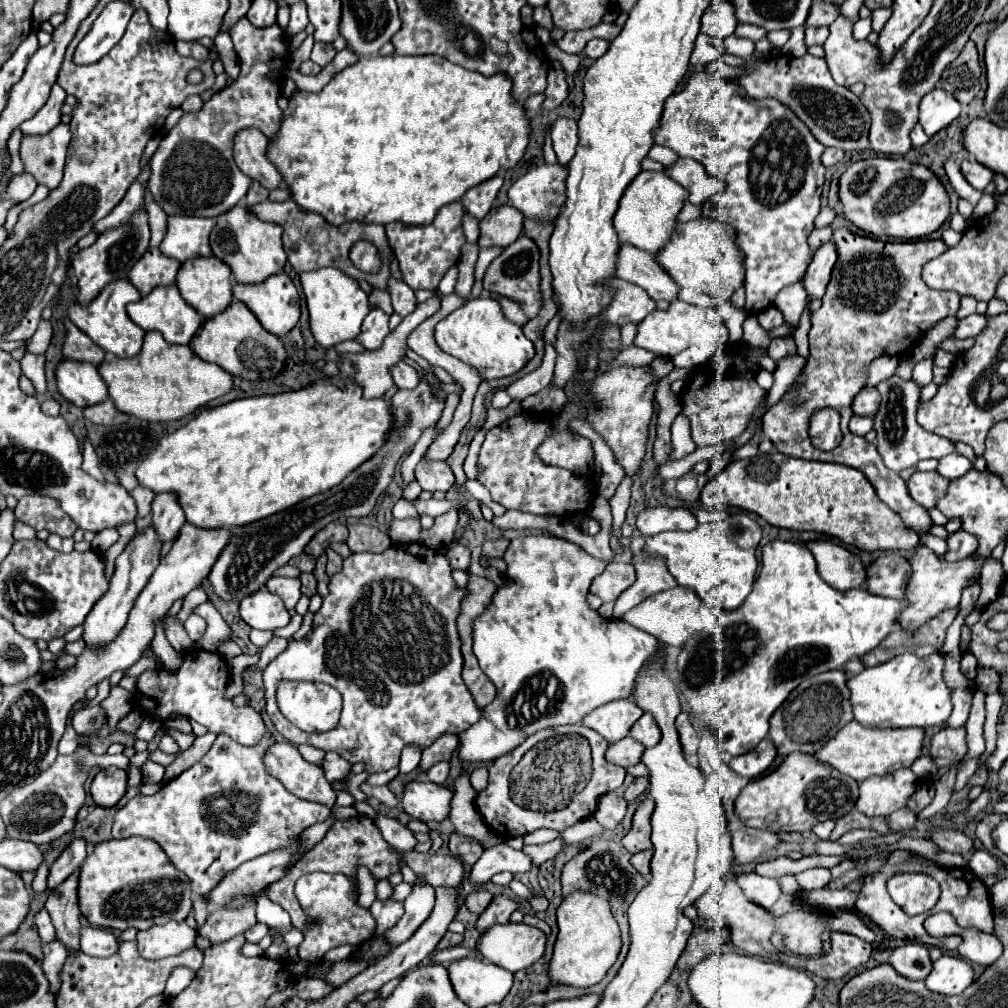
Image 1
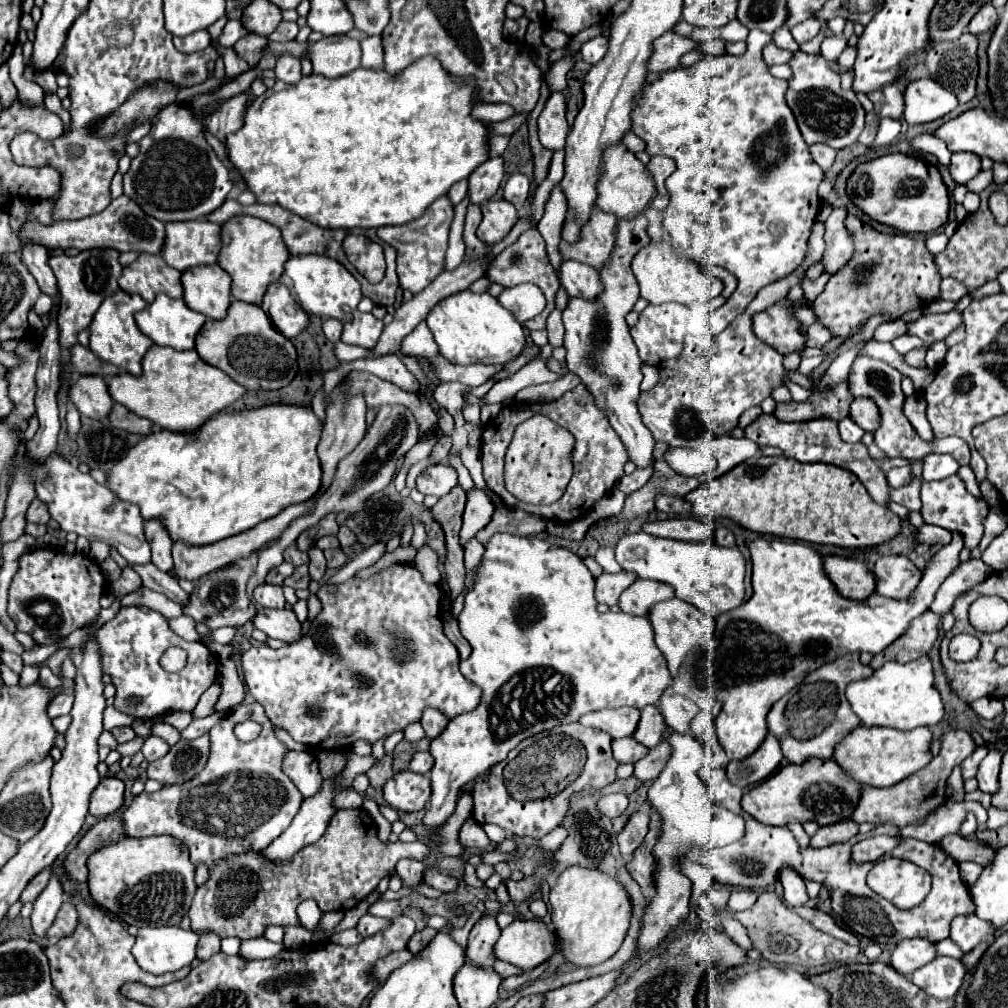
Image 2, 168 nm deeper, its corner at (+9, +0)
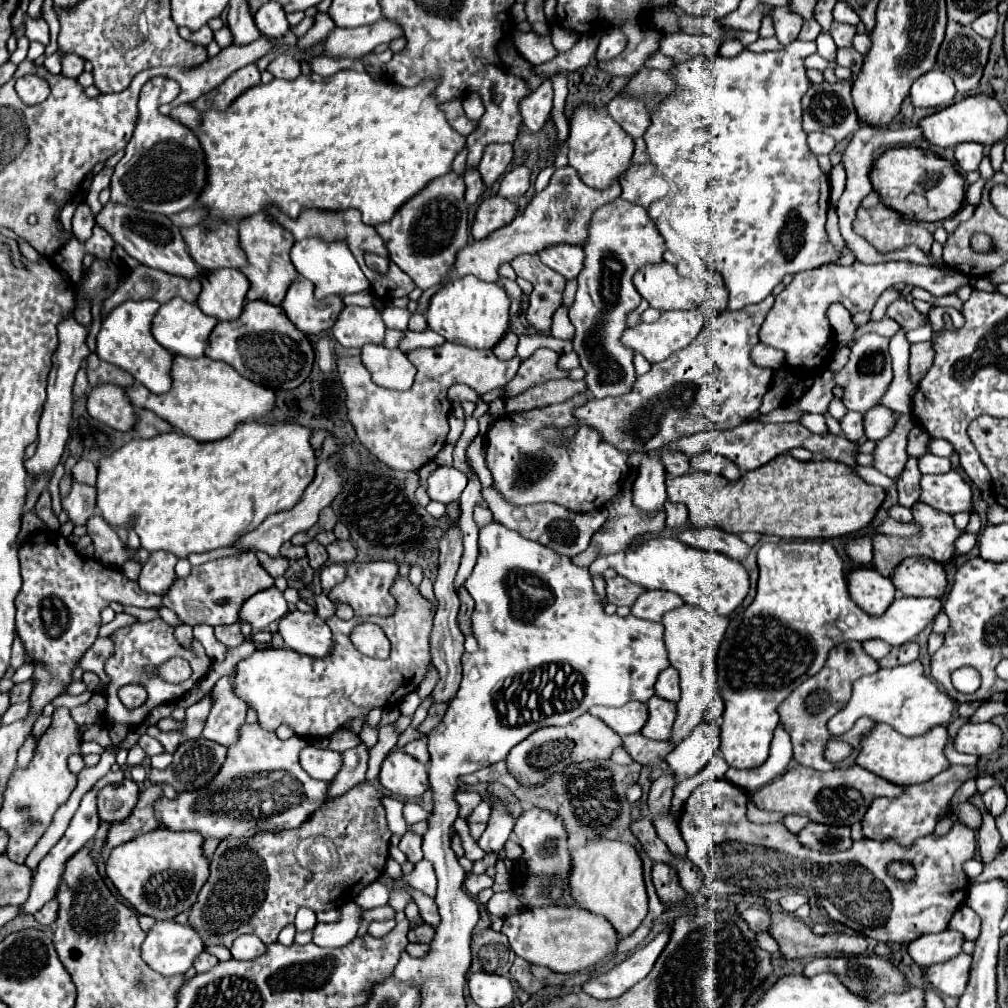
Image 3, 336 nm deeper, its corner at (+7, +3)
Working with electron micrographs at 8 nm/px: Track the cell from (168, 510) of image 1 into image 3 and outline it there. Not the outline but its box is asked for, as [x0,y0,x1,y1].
[137,553,177,595]

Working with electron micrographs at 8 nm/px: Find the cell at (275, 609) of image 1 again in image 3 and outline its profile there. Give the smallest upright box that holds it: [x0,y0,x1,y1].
[279,611,333,659]

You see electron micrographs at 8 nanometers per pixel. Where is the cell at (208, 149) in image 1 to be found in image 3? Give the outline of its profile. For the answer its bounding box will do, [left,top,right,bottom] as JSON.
[111,97,205,217]

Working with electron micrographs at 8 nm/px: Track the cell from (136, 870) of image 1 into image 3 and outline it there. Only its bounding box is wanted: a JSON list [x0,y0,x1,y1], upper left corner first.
[107,829,209,921]

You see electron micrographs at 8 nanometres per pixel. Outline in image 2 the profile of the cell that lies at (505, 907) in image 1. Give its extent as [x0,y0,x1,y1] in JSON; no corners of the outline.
[467,914,499,968]

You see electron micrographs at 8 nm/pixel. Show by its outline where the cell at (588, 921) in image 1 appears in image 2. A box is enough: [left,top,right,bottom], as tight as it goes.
[549,866,631,968]

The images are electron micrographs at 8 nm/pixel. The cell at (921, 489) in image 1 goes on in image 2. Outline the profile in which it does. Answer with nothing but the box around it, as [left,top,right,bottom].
[887,468,911,488]

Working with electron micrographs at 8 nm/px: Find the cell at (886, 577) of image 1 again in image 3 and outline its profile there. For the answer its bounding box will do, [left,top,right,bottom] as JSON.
[893,557,947,599]

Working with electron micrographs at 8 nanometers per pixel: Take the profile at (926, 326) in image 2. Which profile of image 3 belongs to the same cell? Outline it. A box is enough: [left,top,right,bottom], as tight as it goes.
[885,299,923,329]

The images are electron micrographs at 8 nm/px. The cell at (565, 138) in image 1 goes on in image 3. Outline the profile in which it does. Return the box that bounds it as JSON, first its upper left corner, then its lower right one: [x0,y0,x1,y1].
[519,81,553,131]

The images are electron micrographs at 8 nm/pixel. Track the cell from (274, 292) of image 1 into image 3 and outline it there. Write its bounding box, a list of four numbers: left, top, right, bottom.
[281,277,345,335]

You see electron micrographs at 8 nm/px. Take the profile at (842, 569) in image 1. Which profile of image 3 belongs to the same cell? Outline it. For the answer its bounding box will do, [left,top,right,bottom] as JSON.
[847,567,895,617]

